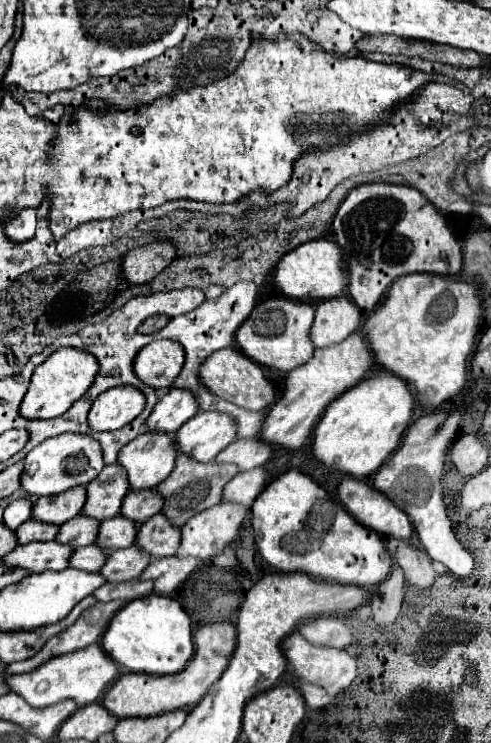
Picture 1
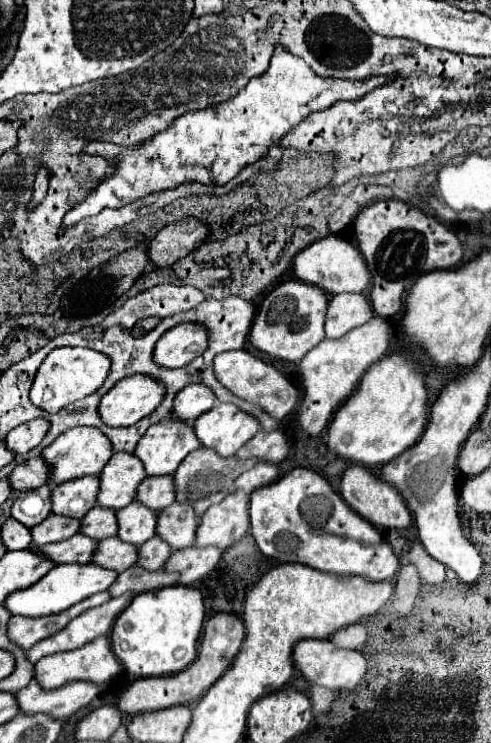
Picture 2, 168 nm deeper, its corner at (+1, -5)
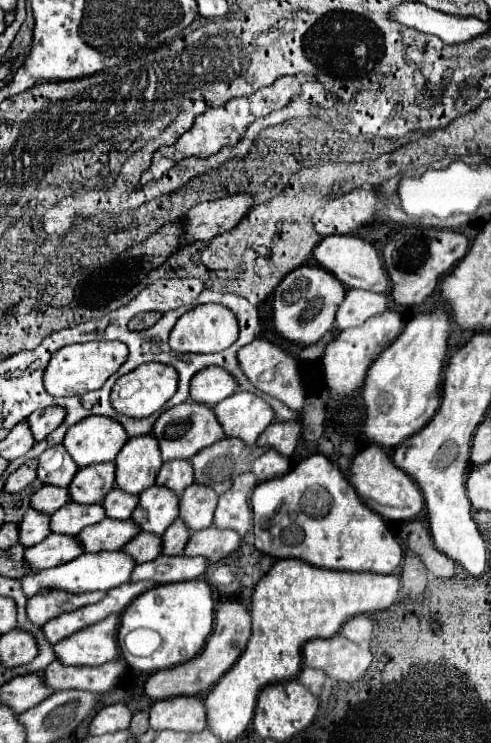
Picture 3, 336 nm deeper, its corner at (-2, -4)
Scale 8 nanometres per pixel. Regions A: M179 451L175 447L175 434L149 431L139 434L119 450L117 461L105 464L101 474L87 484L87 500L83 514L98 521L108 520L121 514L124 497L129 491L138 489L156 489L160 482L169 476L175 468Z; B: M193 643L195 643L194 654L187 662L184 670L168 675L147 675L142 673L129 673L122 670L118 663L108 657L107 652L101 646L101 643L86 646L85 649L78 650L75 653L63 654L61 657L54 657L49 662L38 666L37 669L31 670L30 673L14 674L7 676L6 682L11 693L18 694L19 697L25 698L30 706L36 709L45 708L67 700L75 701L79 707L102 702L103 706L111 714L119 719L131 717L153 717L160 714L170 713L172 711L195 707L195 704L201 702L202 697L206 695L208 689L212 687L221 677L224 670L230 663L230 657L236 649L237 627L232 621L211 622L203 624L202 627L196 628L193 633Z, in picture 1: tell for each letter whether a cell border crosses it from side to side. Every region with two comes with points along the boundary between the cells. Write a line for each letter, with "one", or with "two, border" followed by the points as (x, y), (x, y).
A: two, border (117, 460), (126, 473), (126, 482), (131, 490)
B: two, border (122, 671), (104, 691), (101, 697), (102, 701)

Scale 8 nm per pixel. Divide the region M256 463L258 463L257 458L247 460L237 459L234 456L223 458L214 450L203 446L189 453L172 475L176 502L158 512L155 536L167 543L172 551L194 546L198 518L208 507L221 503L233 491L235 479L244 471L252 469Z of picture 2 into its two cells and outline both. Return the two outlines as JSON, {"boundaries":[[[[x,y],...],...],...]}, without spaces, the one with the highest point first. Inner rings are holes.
{"boundaries":[[[[203,446],[197,448],[189,453],[186,459],[183,459],[177,471],[172,475],[176,503],[190,503],[195,516],[200,518],[208,507],[221,503],[233,491],[235,479],[244,471],[252,469],[256,463],[258,463],[257,458],[247,460],[237,459],[234,456],[223,458],[214,450]]],[[[174,502],[158,512],[155,536],[167,543],[172,551],[194,546],[198,518],[190,503]]]]}

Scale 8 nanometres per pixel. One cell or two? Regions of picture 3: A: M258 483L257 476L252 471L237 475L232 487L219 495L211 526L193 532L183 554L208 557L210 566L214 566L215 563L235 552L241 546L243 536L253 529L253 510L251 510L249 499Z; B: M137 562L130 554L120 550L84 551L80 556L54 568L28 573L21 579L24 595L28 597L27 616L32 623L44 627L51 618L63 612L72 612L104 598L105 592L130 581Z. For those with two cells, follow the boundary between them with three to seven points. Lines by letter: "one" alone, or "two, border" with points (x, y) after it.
A: two, border (213, 523), (220, 527), (229, 527), (242, 537)
B: two, border (104, 593), (101, 590), (72, 593), (63, 589), (49, 588), (38, 590), (28, 599)

